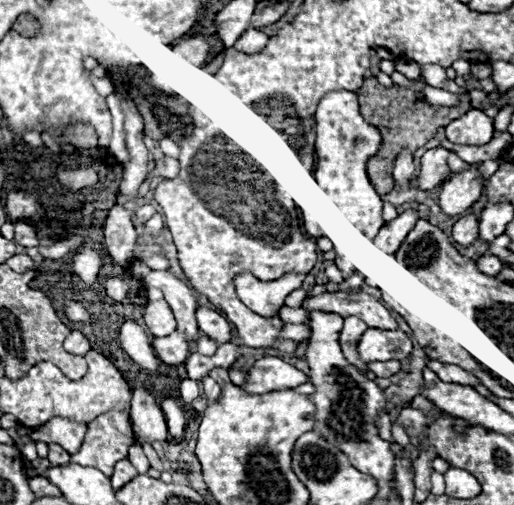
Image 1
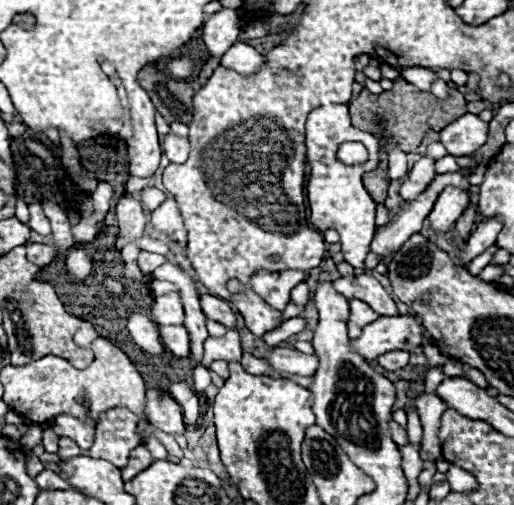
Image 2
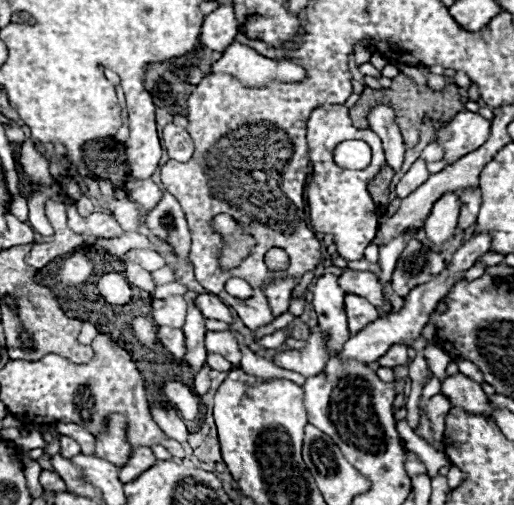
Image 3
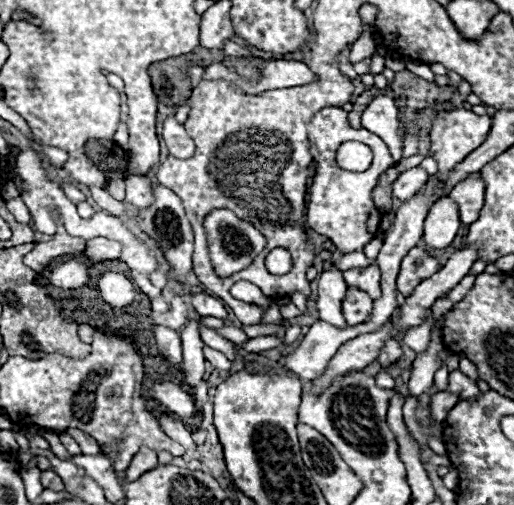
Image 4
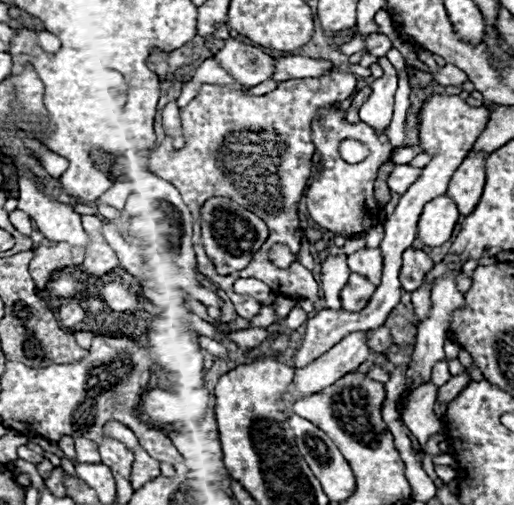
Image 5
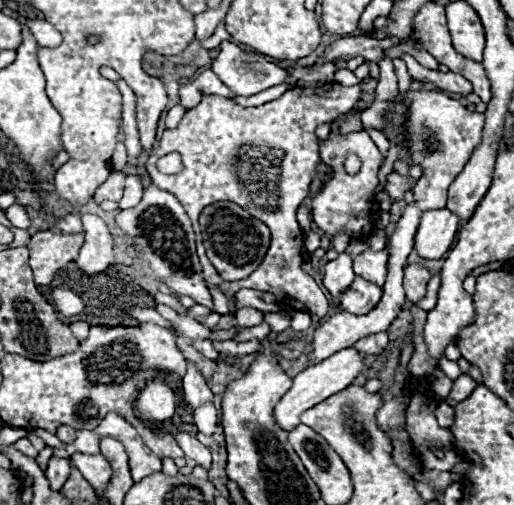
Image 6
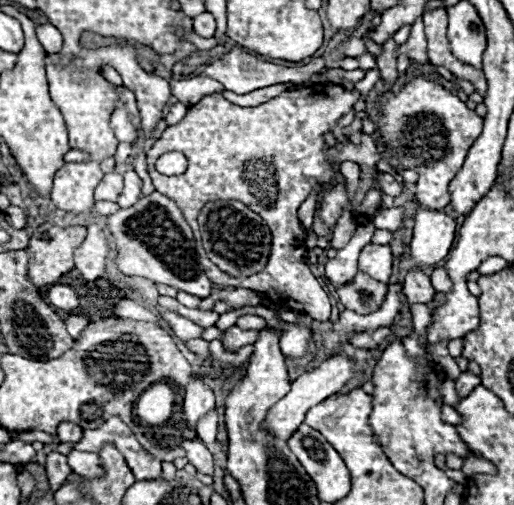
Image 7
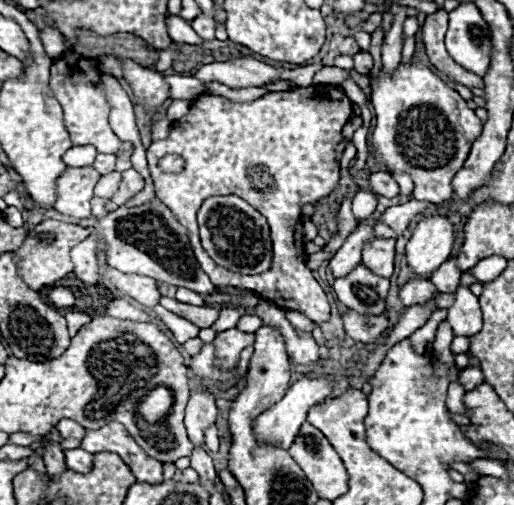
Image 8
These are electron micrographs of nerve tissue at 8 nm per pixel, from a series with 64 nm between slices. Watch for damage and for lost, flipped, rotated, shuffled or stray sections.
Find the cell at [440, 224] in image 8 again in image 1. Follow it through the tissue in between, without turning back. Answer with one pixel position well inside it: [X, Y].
[460, 193]

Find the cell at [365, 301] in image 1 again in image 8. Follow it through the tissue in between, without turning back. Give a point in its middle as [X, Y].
[378, 254]

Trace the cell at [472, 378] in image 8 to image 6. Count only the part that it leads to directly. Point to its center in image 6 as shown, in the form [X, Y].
[463, 387]

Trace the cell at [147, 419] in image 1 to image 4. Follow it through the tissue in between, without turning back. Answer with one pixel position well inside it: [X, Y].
[175, 430]

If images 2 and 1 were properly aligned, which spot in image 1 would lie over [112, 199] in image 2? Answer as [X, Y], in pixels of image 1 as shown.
[99, 214]

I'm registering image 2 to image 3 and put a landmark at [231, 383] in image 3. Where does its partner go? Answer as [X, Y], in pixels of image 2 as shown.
[231, 383]

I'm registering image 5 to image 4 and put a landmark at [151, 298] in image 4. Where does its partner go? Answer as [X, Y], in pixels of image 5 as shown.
[155, 305]

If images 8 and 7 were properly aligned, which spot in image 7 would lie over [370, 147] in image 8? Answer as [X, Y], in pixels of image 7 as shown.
[370, 147]

